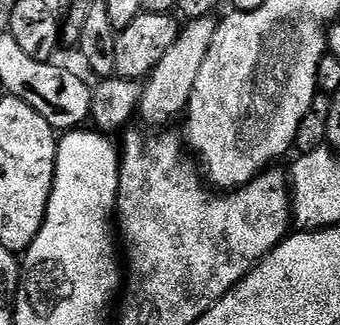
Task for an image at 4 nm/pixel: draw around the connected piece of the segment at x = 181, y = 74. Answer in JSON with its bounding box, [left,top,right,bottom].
[138,17,219,129]

